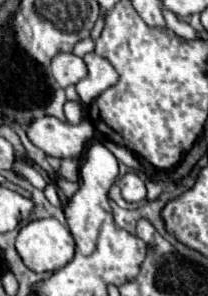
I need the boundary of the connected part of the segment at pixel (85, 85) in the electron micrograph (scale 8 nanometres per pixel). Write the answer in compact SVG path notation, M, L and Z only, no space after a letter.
M95 52L85 54L83 60L89 68L89 74L77 84L77 92L79 92L83 104L91 104L101 92L105 92L107 88L117 84L119 76L117 76L115 68L111 66L111 62L105 60L103 56L97 56Z

